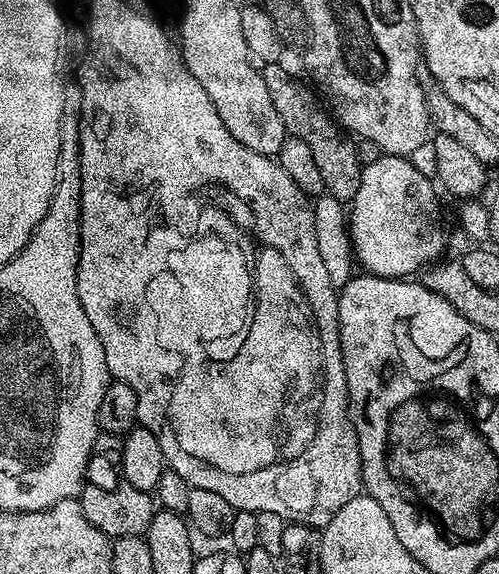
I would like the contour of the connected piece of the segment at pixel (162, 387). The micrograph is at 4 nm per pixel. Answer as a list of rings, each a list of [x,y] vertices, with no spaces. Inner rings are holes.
[[[179,47],[179,48],[177,48],[177,49],[176,49],[176,51],[174,51],[174,52],[170,52],[170,60],[102,60],[102,64],[98,64],[98,68],[90,68],[90,76],[82,76],[82,78],[81,78],[81,80],[90,80],[90,84],[86,84],[86,132],[78,132],[78,152],[86,152],[86,156],[78,156],[78,182],[79,182],[79,185],[80,185],[80,223],[79,223],[79,225],[78,225],[78,235],[79,235],[79,236],[80,236],[80,258],[79,258],[79,259],[78,259],[78,293],[79,293],[79,294],[80,294],[80,306],[84,306],[84,314],[88,314],[88,322],[92,322],[92,330],[96,330],[96,338],[100,338],[100,346],[104,346],[104,362],[105,362],[105,363],[106,363],[106,365],[107,365],[107,366],[108,366],[108,370],[109,370],[109,371],[110,371],[110,374],[111,374],[111,377],[113,377],[113,379],[114,379],[114,380],[115,380],[115,381],[118,381],[118,382],[121,382],[121,383],[123,383],[123,384],[127,384],[127,385],[128,385],[128,386],[132,386],[132,390],[133,390],[133,391],[134,391],[134,393],[135,393],[135,394],[136,394],[136,398],[137,398],[137,399],[138,399],[138,424],[139,424],[139,425],[141,425],[141,427],[144,427],[144,428],[147,428],[147,429],[148,429],[148,430],[152,430],[152,434],[156,434],[156,435],[157,435],[157,436],[158,436],[158,441],[159,441],[159,442],[160,442],[160,450],[164,450],[164,458],[165,458],[165,459],[166,459],[166,463],[167,463],[167,465],[168,465],[168,468],[169,468],[169,471],[171,471],[171,472],[175,472],[175,473],[176,473],[176,474],[180,474],[180,478],[184,478],[184,482],[188,482],[188,483],[189,483],[189,484],[190,484],[190,486],[191,486],[191,488],[199,488],[199,489],[200,489],[200,490],[213,490],[213,491],[214,491],[214,493],[216,493],[216,494],[220,494],[220,498],[224,498],[224,499],[226,499],[226,501],[227,501],[227,502],[229,502],[229,503],[230,503],[230,504],[231,504],[231,505],[232,505],[232,506],[233,506],[233,507],[234,507],[234,508],[235,508],[235,509],[236,509],[236,510],[237,510],[237,511],[240,511],[240,512],[257,512],[257,513],[259,513],[259,514],[265,514],[265,512],[267,512],[267,514],[268,514],[268,515],[270,515],[270,516],[279,516],[279,518],[280,518],[280,519],[282,519],[282,522],[289,522],[289,523],[291,523],[291,524],[306,524],[306,525],[308,525],[308,527],[309,527],[309,528],[316,528],[316,529],[319,529],[319,530],[321,530],[321,529],[323,529],[323,528],[325,528],[325,526],[326,526],[326,524],[327,524],[327,523],[328,523],[328,522],[332,522],[332,518],[336,518],[336,514],[337,514],[337,513],[338,513],[338,512],[339,512],[339,510],[340,510],[340,509],[341,509],[341,508],[343,508],[343,507],[344,507],[344,506],[348,506],[348,502],[352,502],[352,498],[356,498],[356,497],[357,497],[357,496],[358,496],[358,495],[359,495],[359,494],[360,494],[360,493],[361,493],[361,492],[362,492],[362,491],[363,491],[363,488],[364,488],[364,485],[363,485],[363,483],[362,483],[362,459],[361,459],[361,458],[360,458],[360,450],[359,450],[359,449],[358,449],[358,435],[357,435],[357,434],[356,434],[356,430],[355,430],[355,429],[354,429],[354,422],[353,422],[353,420],[351,420],[351,418],[350,418],[350,409],[349,409],[349,407],[348,407],[348,401],[347,401],[347,399],[346,399],[346,375],[345,375],[345,374],[344,374],[344,362],[343,362],[343,361],[342,361],[342,347],[341,347],[341,346],[340,346],[340,334],[339,334],[339,333],[338,333],[338,292],[337,292],[337,291],[336,291],[336,290],[335,290],[335,288],[334,288],[334,287],[333,287],[333,286],[332,286],[332,282],[331,282],[331,281],[330,281],[330,280],[329,280],[329,279],[328,279],[328,273],[327,273],[327,270],[326,270],[326,268],[325,268],[325,267],[324,267],[324,258],[320,258],[320,246],[318,246],[318,245],[317,245],[317,244],[316,244],[316,222],[315,222],[315,221],[314,221],[314,209],[313,209],[313,207],[312,207],[312,200],[311,200],[311,197],[310,197],[310,196],[308,196],[308,195],[307,195],[307,194],[305,194],[305,193],[304,193],[304,192],[303,192],[303,191],[302,191],[302,188],[301,188],[301,187],[300,187],[300,185],[299,185],[299,184],[297,184],[297,183],[296,183],[296,182],[294,182],[294,181],[293,181],[293,178],[292,178],[292,175],[291,175],[291,174],[288,174],[288,170],[286,170],[286,169],[284,169],[284,168],[282,168],[282,166],[281,166],[281,165],[280,165],[280,164],[279,164],[279,161],[278,161],[278,160],[277,160],[277,159],[275,159],[275,157],[272,157],[272,156],[265,156],[265,155],[264,155],[264,154],[256,154],[256,150],[248,150],[248,146],[244,146],[244,142],[236,142],[236,138],[232,138],[232,134],[231,134],[231,133],[230,133],[230,131],[229,131],[229,130],[227,130],[227,128],[226,128],[226,126],[225,126],[225,124],[224,124],[224,122],[223,122],[223,121],[222,121],[222,118],[221,118],[221,116],[220,116],[220,114],[219,114],[219,113],[218,113],[218,110],[217,110],[217,108],[216,108],[216,106],[215,106],[215,105],[214,105],[214,102],[213,102],[213,100],[212,100],[212,98],[211,98],[211,97],[210,97],[210,95],[209,95],[209,94],[208,94],[208,90],[206,90],[206,89],[205,89],[205,88],[204,88],[204,86],[202,86],[202,85],[201,85],[201,83],[200,83],[200,82],[199,82],[199,81],[198,81],[198,79],[196,79],[196,77],[195,77],[195,76],[194,76],[194,75],[192,75],[192,74],[191,74],[191,72],[190,72],[190,67],[189,67],[189,66],[188,66],[188,65],[187,65],[187,64],[186,64],[186,59],[184,59],[184,57],[183,57],[183,56],[182,56],[182,49],[181,49],[181,47]]]

